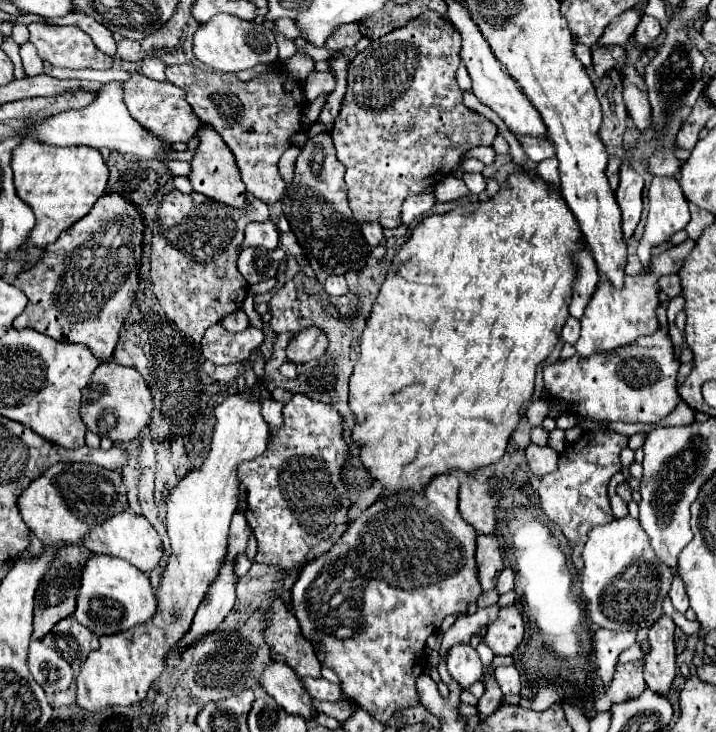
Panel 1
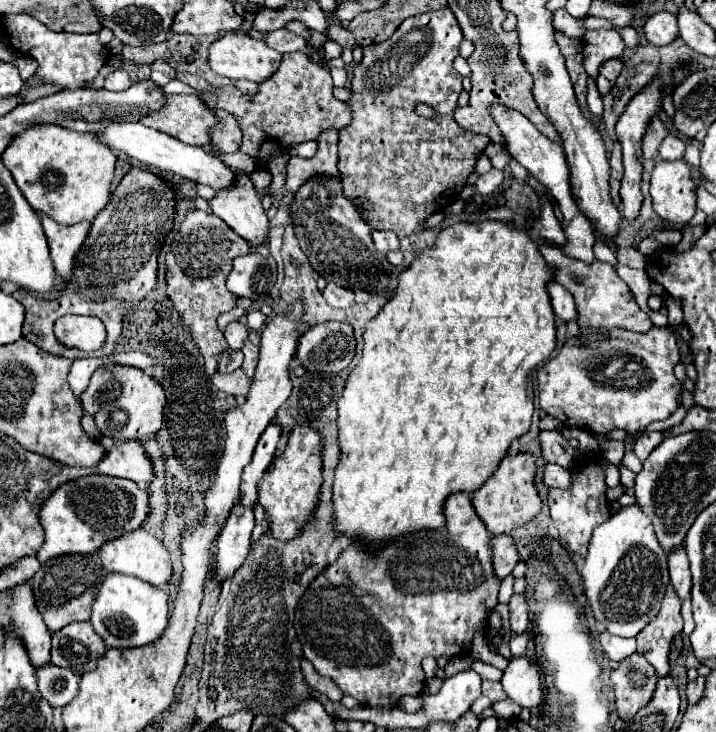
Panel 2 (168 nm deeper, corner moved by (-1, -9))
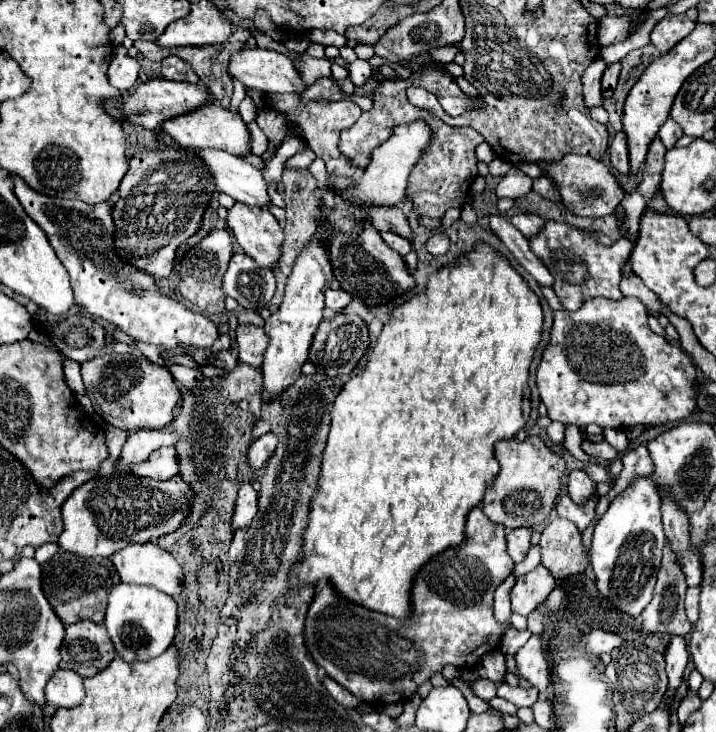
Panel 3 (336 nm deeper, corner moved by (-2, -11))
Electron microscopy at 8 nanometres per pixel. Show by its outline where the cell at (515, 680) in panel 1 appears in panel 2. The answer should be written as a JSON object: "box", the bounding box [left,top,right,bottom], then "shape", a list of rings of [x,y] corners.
{"box":[501,656,545,708],"shape":[[[513,656],[501,678],[507,696],[523,708],[535,708],[543,702],[545,690],[541,682],[541,670],[529,656]]]}

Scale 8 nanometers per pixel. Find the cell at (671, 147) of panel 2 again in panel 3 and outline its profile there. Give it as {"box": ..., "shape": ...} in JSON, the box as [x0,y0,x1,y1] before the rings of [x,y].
{"box":[658,118,682,150],"shape":[[[668,118],[668,120],[662,124],[662,128],[660,128],[658,136],[660,136],[662,144],[670,150],[670,148],[674,148],[676,140],[680,140],[680,138],[682,138],[682,128],[678,128],[678,124],[674,124],[674,120],[670,120],[670,118]]]}

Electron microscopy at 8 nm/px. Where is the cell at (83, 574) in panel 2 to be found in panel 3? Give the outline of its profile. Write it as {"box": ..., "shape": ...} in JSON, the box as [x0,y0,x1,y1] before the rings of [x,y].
{"box":[42,550,120,626],"shape":[[[58,550],[48,562],[42,564],[42,590],[64,626],[80,620],[92,620],[100,624],[104,620],[110,588],[118,582],[120,578],[108,558],[82,558]]]}

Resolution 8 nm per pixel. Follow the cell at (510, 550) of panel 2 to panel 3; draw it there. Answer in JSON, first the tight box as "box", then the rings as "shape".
{"box":[506,528,530,564],"shape":[[[516,528],[516,530],[506,530],[506,540],[508,540],[508,554],[514,560],[514,564],[522,562],[528,554],[530,548],[530,528]]]}

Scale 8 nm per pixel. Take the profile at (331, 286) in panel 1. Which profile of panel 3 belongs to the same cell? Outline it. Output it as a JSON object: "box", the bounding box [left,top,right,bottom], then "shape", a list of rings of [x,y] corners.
{"box":[326,290,352,312],"shape":[[[326,290],[326,306],[332,310],[332,312],[342,312],[348,304],[350,304],[352,296],[344,290]]]}

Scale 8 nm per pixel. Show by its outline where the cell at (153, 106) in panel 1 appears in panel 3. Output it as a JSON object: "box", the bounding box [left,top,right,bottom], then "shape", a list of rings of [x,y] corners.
{"box":[160,102,250,154],"shape":[[[212,102],[202,104],[200,108],[196,108],[188,114],[180,114],[180,116],[174,116],[174,118],[162,122],[160,130],[170,134],[184,148],[188,148],[188,146],[216,148],[216,150],[226,150],[230,154],[248,154],[250,152],[250,134],[248,134],[246,124],[242,122],[242,118],[236,112],[230,112],[230,110],[222,108],[220,104],[212,104]]]}

